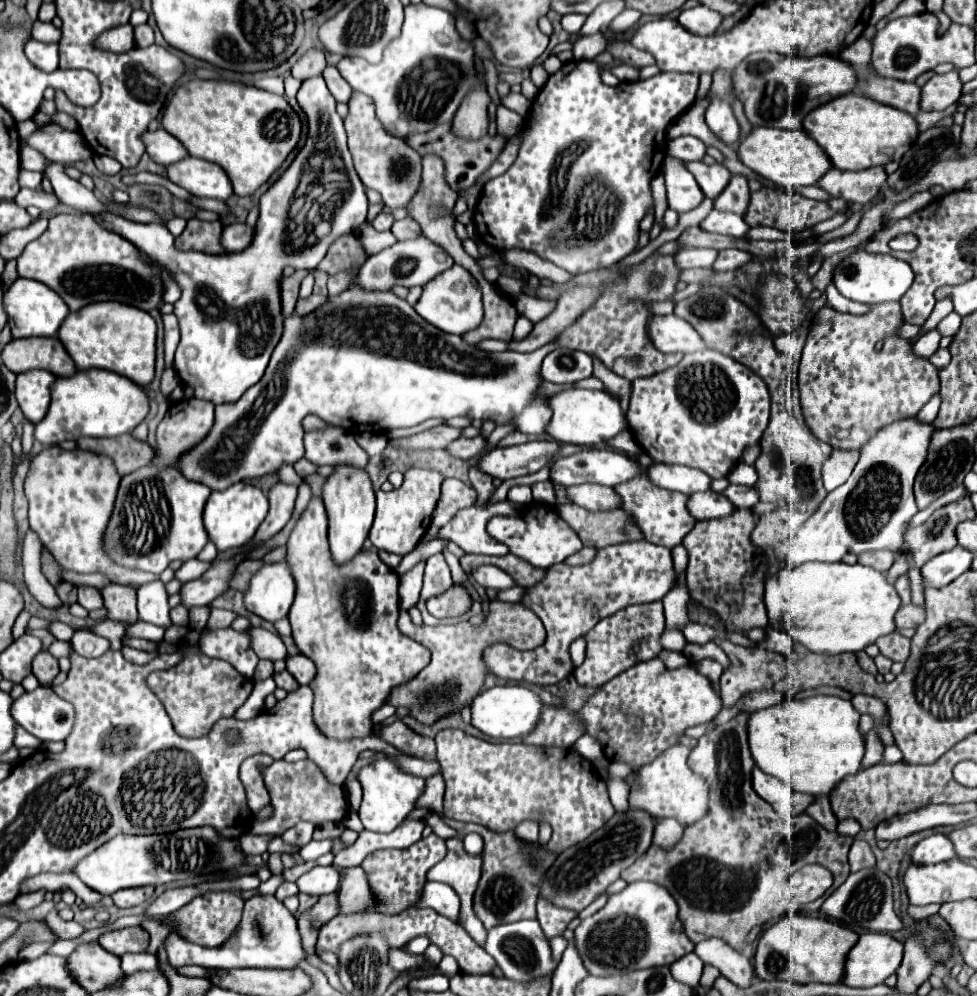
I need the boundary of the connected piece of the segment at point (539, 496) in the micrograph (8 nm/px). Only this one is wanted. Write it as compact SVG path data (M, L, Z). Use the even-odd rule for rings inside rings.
M550 480L534 484L534 486L532 486L532 494L534 494L534 500L536 500L536 502L550 504L550 506L556 504L556 490L554 490L554 484L552 484Z

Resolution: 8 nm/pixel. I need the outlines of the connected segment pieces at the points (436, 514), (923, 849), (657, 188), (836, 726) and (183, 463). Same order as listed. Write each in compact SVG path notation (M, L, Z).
M446 478L442 482L442 496L438 500L438 506L432 514L431 524L441 528L446 525L456 512L468 506L474 506L478 500L478 494L472 486L456 480L456 478Z
M932 834L916 844L912 852L912 862L932 864L932 862L952 860L954 856L956 856L956 850L952 848L952 840L946 834Z
M662 173L657 174L657 176L655 176L652 179L651 189L652 189L652 196L654 199L654 211L655 211L654 222L658 222L658 224L662 226L662 216L664 216L664 213L668 208L665 182Z
M812 696L758 710L748 720L748 742L752 758L762 772L776 776L796 792L828 796L844 776L854 776L860 770L866 752L864 735L873 725L873 718L868 714L860 717L850 700Z
M350 286L312 314L304 318L286 318L282 340L272 352L262 380L248 388L238 402L216 406L212 432L204 442L192 448L188 456L180 458L180 472L188 480L200 482L210 490L226 490L246 478L278 472L284 462L294 464L304 457L302 418L306 414L316 414L354 434L364 430L386 432L390 428L418 426L428 418L466 416L482 422L492 420L496 426L512 422L518 432L540 436L546 434L546 426L552 418L548 396L540 394L544 382L540 364L550 350L554 350L554 344L546 344L530 354L510 350L482 352L478 346L466 344L462 336L434 328L418 316L406 300L400 300L392 292L364 292Z

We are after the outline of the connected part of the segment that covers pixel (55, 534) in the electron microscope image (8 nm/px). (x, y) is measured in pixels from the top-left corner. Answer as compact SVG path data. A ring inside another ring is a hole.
M50 446L32 458L24 484L30 502L30 528L40 536L42 544L64 570L80 574L98 572L110 582L140 586L158 576L124 568L104 552L104 532L112 516L118 486L120 476L114 472L108 456L82 452L78 448L68 452L58 446Z

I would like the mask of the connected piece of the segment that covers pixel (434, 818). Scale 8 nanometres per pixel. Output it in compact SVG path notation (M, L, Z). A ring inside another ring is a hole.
M430 814L430 816L426 818L426 824L432 826L432 832L434 832L434 834L440 834L444 840L456 836L456 830L452 830L438 814Z

